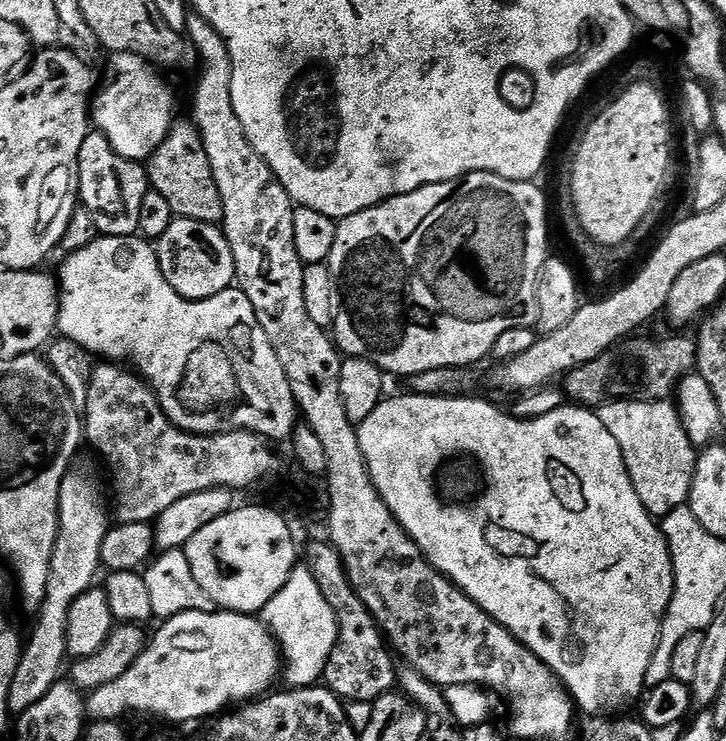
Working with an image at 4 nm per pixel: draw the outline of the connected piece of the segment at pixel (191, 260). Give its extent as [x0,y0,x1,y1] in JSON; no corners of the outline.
[155,219,236,300]

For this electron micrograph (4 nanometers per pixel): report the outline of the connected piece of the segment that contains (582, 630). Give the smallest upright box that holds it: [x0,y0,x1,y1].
[358,394,674,716]

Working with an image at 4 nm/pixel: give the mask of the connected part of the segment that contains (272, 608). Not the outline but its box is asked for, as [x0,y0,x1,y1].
[258,567,338,689]

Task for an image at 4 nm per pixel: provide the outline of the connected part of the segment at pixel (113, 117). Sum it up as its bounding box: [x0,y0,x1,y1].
[90,52,172,162]

